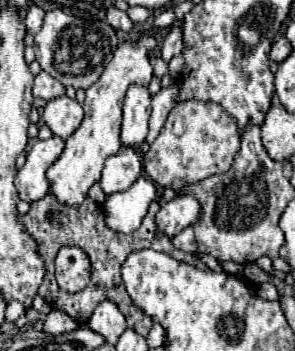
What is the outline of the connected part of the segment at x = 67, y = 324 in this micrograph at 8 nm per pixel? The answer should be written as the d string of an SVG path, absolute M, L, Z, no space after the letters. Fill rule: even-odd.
M52 309L44 321L46 335L60 335L66 331L74 331L76 327L78 327L78 323L70 315L64 315L64 311L60 311L60 309Z

